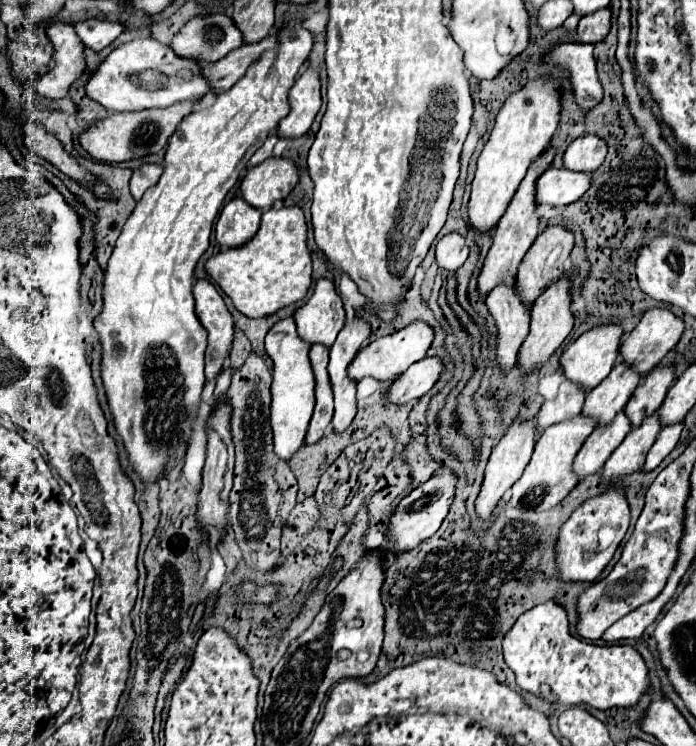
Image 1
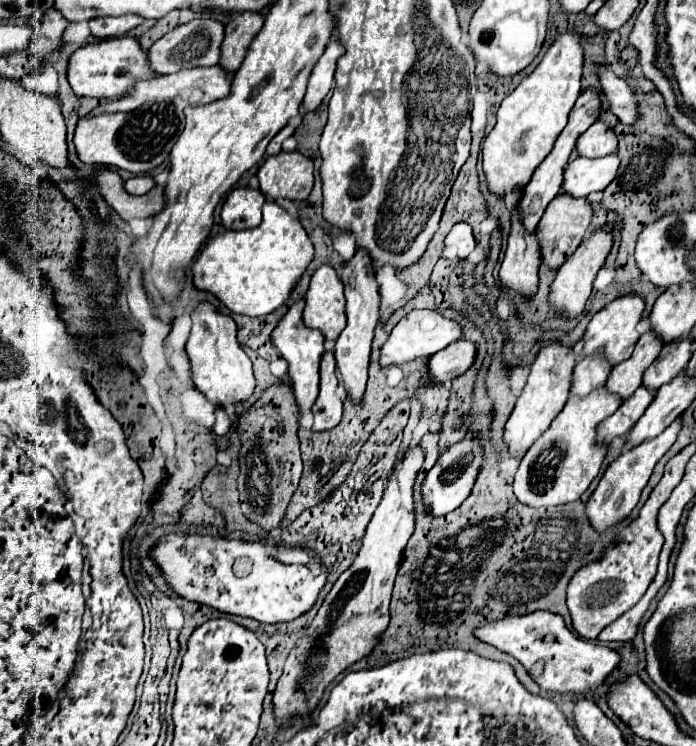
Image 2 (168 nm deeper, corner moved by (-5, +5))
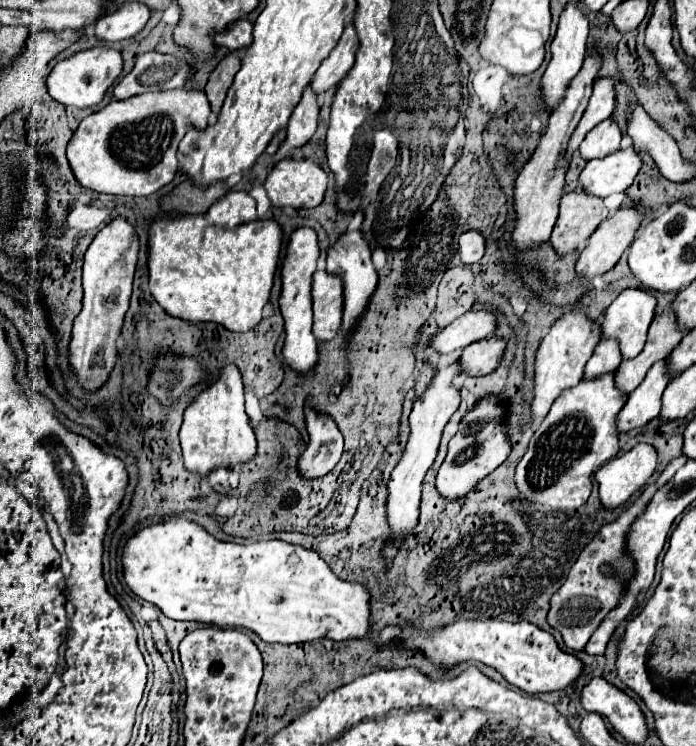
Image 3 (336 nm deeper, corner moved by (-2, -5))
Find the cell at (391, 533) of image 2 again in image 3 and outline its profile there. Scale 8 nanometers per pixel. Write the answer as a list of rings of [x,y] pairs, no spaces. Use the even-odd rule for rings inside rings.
[[[453,361],[451,365],[447,365],[445,369],[439,369],[435,373],[435,377],[431,379],[431,383],[427,385],[427,389],[421,393],[421,397],[413,403],[413,411],[409,417],[411,423],[411,435],[405,447],[405,453],[399,461],[399,465],[393,469],[391,473],[391,481],[389,481],[389,499],[387,499],[387,513],[389,513],[389,525],[393,531],[393,537],[387,541],[383,555],[387,561],[391,561],[391,557],[395,555],[395,551],[399,549],[403,535],[407,531],[411,531],[419,519],[419,499],[421,499],[421,483],[425,473],[429,471],[429,467],[433,465],[437,451],[439,451],[439,441],[441,441],[441,433],[443,427],[447,425],[447,421],[451,419],[451,415],[457,411],[459,403],[461,403],[461,395],[459,395],[459,387],[453,387],[453,379],[459,377],[463,373],[461,363]]]

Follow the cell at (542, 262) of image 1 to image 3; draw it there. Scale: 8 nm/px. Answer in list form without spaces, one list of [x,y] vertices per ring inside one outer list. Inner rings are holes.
[[[583,189],[561,197],[561,211],[551,233],[551,243],[559,255],[581,249],[601,221],[609,217],[609,209],[601,197]]]

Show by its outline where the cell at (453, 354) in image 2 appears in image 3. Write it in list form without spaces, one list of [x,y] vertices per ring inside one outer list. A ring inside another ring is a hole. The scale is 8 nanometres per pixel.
[[[497,335],[471,343],[469,347],[463,349],[459,357],[459,361],[463,363],[463,371],[473,377],[493,373],[503,361],[505,347],[507,347],[507,339],[497,337]]]

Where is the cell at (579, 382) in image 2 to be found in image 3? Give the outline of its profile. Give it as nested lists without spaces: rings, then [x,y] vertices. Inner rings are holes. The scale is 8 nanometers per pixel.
[[[601,339],[601,343],[595,347],[591,359],[585,365],[585,379],[593,379],[603,373],[611,373],[621,363],[621,351],[617,339]]]

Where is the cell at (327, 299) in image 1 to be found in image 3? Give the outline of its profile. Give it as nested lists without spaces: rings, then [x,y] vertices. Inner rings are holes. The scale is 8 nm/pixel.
[[[323,269],[313,275],[313,335],[317,341],[331,341],[341,327],[343,281]]]

